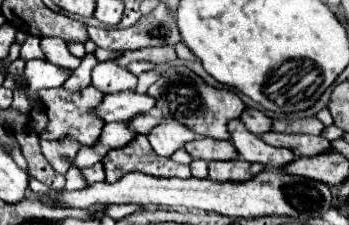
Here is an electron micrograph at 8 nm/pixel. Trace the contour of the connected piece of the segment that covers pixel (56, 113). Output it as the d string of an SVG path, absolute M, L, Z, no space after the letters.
M92 84L82 90L82 92L70 92L66 88L50 88L50 90L40 90L38 98L44 106L44 112L48 116L48 126L44 128L44 132L40 134L42 140L64 140L64 138L74 138L76 142L80 142L82 146L94 146L96 140L102 134L104 122L102 118L94 116L94 108L102 102L104 94L100 90L96 90Z

